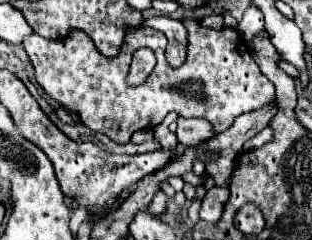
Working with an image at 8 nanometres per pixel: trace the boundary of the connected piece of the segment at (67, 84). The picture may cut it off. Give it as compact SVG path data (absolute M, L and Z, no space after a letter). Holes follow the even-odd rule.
M186 19L186 29L188 29L188 57L186 57L184 65L178 69L166 65L166 59L164 59L166 37L164 37L164 33L160 33L152 27L128 31L126 45L122 47L120 55L114 59L100 55L94 47L92 39L86 37L86 33L78 33L78 31L70 33L70 37L66 37L66 39L44 39L44 37L32 33L30 37L24 39L22 45L32 61L38 85L54 101L58 101L66 111L74 111L92 133L104 133L116 143L128 143L132 133L156 127L170 111L176 111L182 117L204 117L214 125L216 133L222 133L234 123L234 119L238 115L260 109L260 107L268 105L270 101L274 101L274 85L260 73L258 65L254 63L254 59L246 47L246 41L240 37L238 31L204 29L196 23L196 19ZM142 47L152 49L158 63L156 63L152 75L148 77L148 81L144 81L140 87L128 87L126 75L128 75L128 67L132 61L132 53Z

